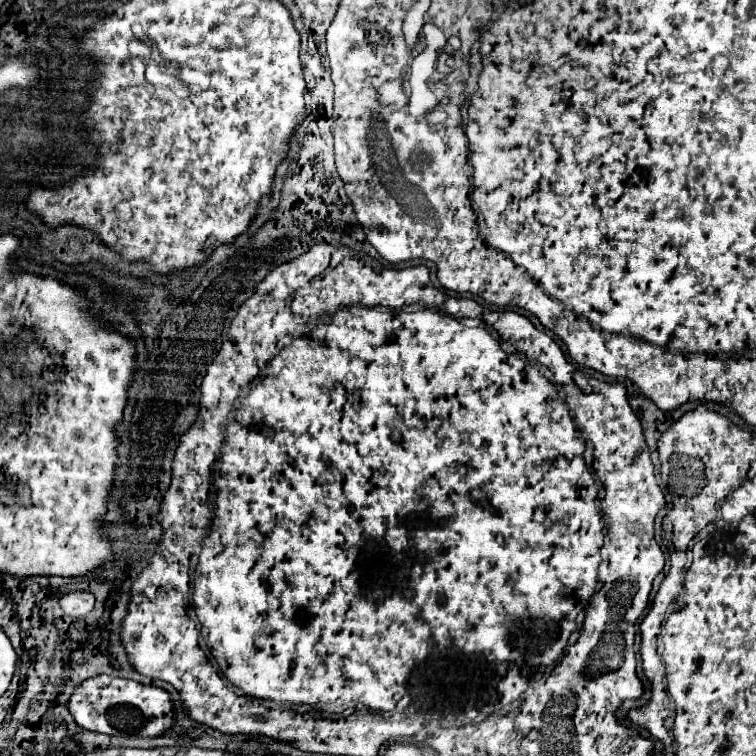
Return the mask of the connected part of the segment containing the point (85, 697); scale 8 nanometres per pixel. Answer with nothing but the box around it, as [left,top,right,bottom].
[67,674,175,738]

